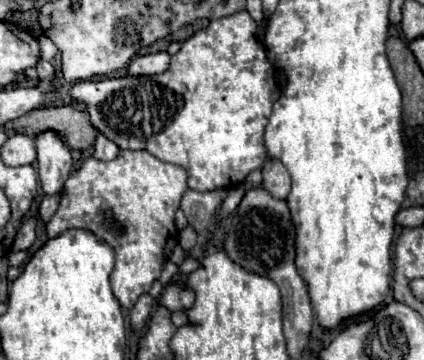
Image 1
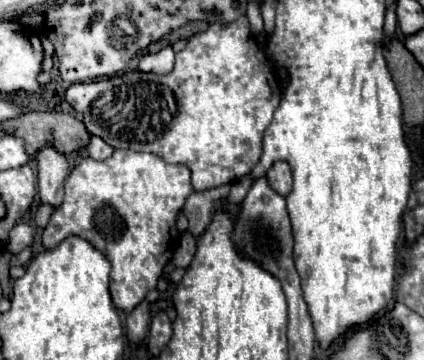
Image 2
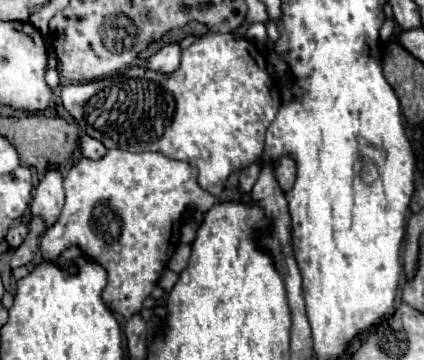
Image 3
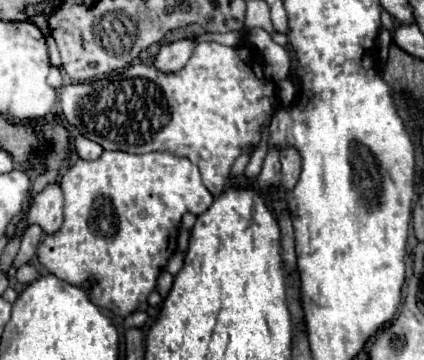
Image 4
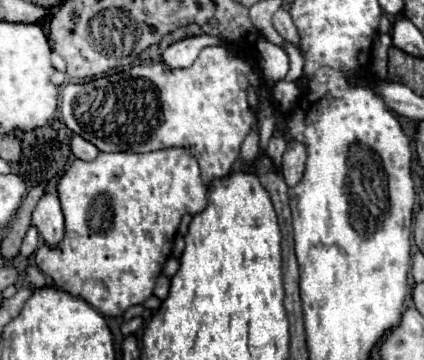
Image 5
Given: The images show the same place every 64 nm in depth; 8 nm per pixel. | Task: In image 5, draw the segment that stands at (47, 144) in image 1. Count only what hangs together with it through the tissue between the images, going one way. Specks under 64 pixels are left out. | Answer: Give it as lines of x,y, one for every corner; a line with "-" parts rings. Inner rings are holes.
44,194
34,212
32,212
32,224
38,228
38,232
42,234
42,238
56,246
62,236
64,236
64,216
62,216
62,208
60,208
60,200
58,194

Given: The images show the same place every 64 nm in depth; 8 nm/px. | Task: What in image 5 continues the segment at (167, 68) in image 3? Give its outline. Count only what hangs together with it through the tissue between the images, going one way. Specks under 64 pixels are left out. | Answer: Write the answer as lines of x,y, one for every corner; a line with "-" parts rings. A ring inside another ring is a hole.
192,36
192,38
178,40
162,52
162,62
168,68
188,68
200,54
200,48
208,44
218,44
218,40
210,36

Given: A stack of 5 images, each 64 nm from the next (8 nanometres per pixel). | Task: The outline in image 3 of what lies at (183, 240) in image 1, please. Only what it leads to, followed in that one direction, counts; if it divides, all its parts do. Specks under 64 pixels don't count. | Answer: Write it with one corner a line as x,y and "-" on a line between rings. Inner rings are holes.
180,244
178,250
174,252
174,256
170,258
168,262
168,268
174,270
174,272
182,272
188,264
188,258
190,258
190,252
192,252
192,246
190,244

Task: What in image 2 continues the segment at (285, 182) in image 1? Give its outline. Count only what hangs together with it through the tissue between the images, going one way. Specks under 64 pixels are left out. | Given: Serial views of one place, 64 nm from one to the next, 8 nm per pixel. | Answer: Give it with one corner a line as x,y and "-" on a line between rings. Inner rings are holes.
274,162
272,168
266,172
266,180
274,192
280,196
288,196
292,190
292,170
286,162

